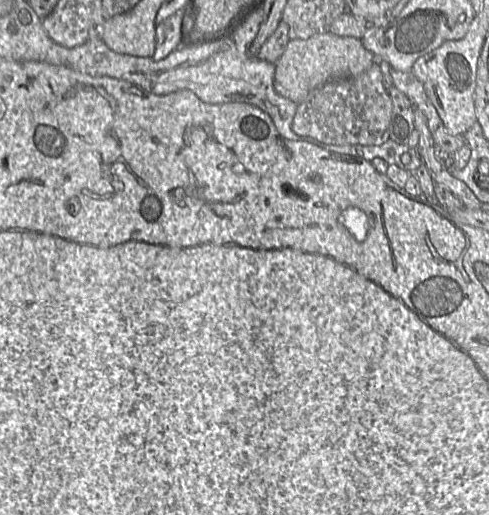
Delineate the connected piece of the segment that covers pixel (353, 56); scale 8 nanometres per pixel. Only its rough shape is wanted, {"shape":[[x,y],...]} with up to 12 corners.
{"shape":[[327,32],[290,40],[274,89],[300,104],[376,58],[360,39]]}

